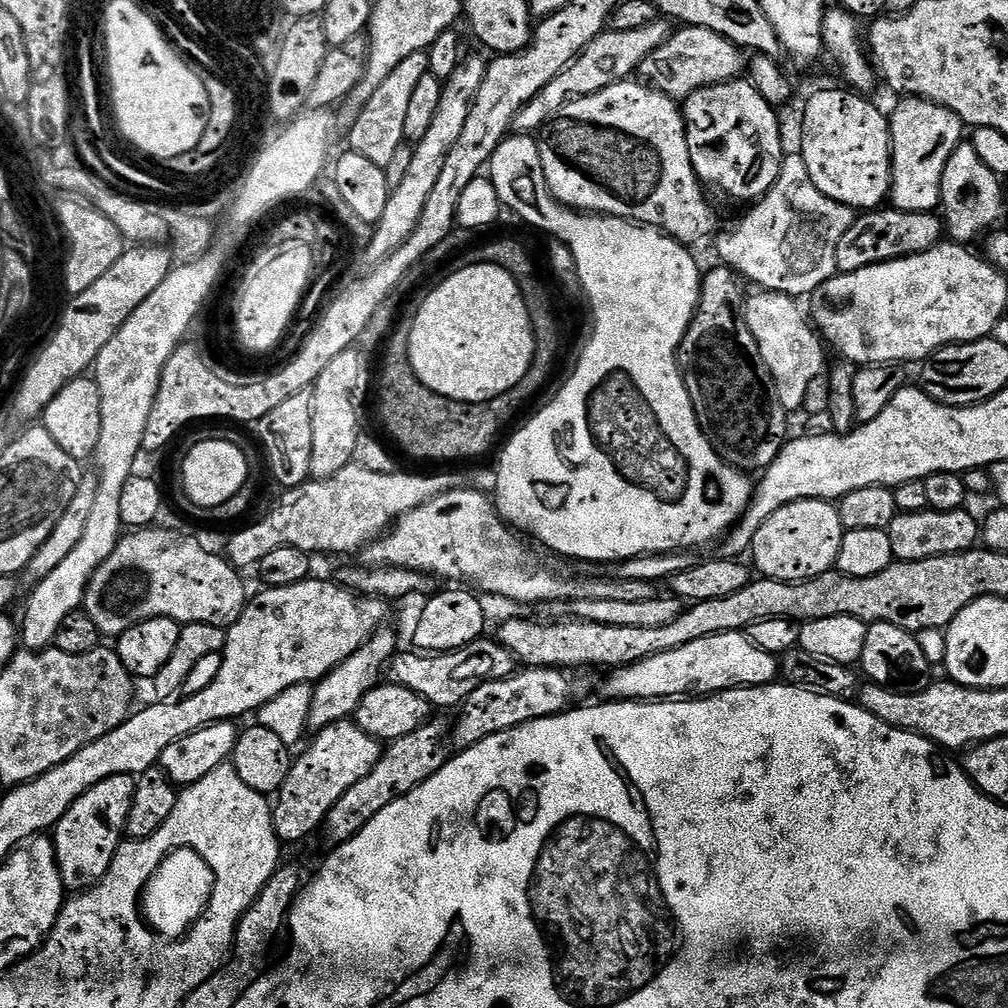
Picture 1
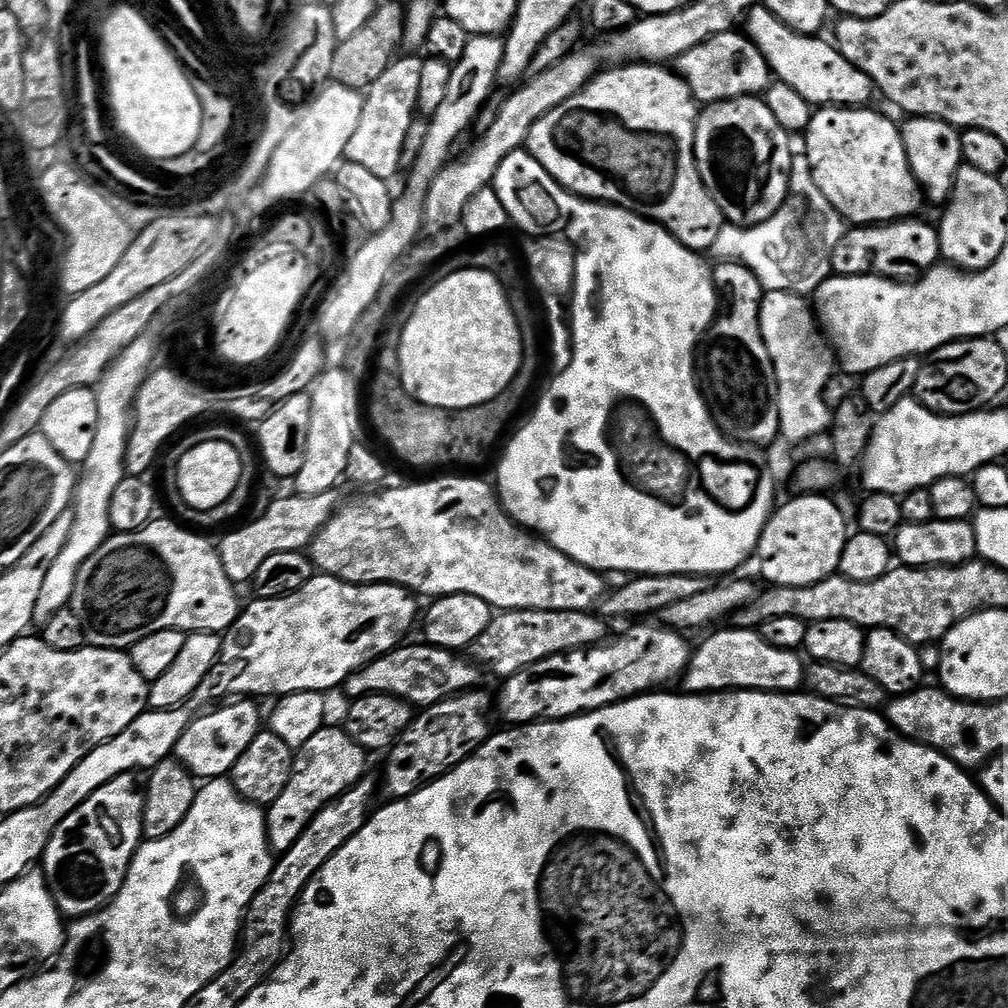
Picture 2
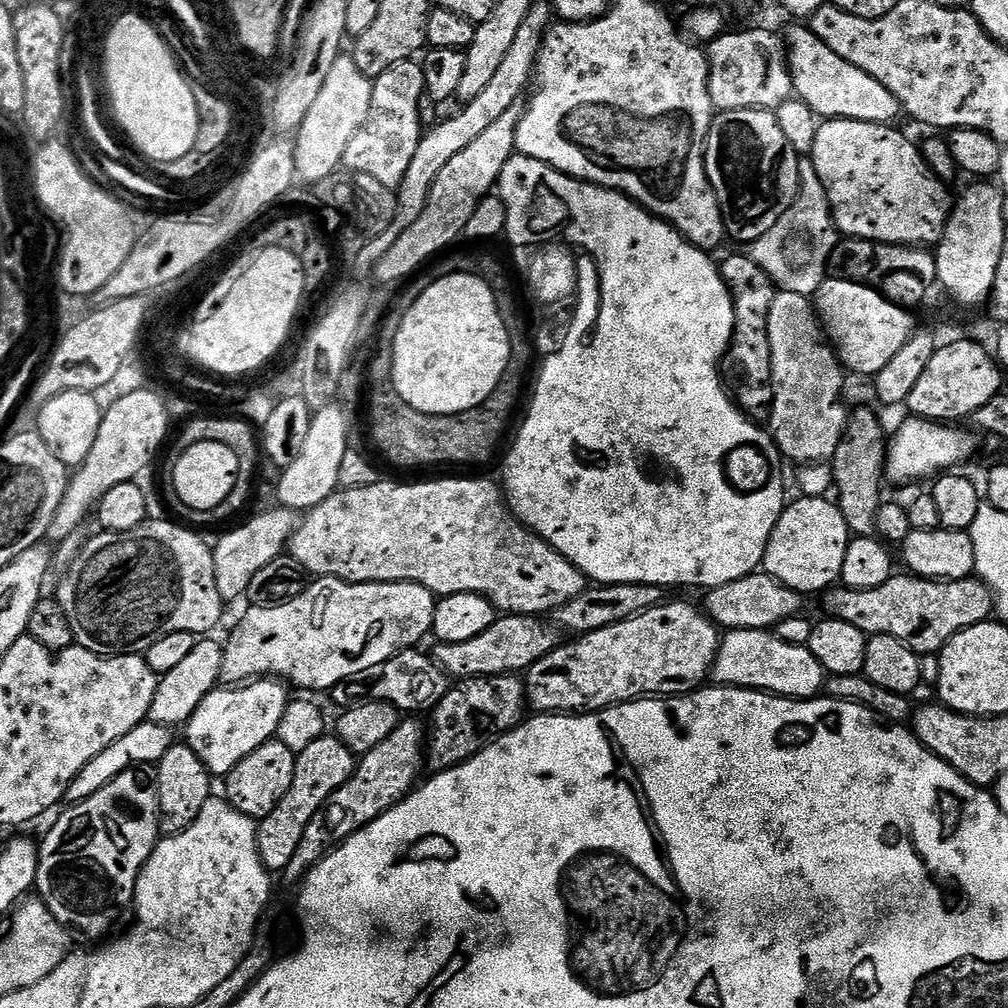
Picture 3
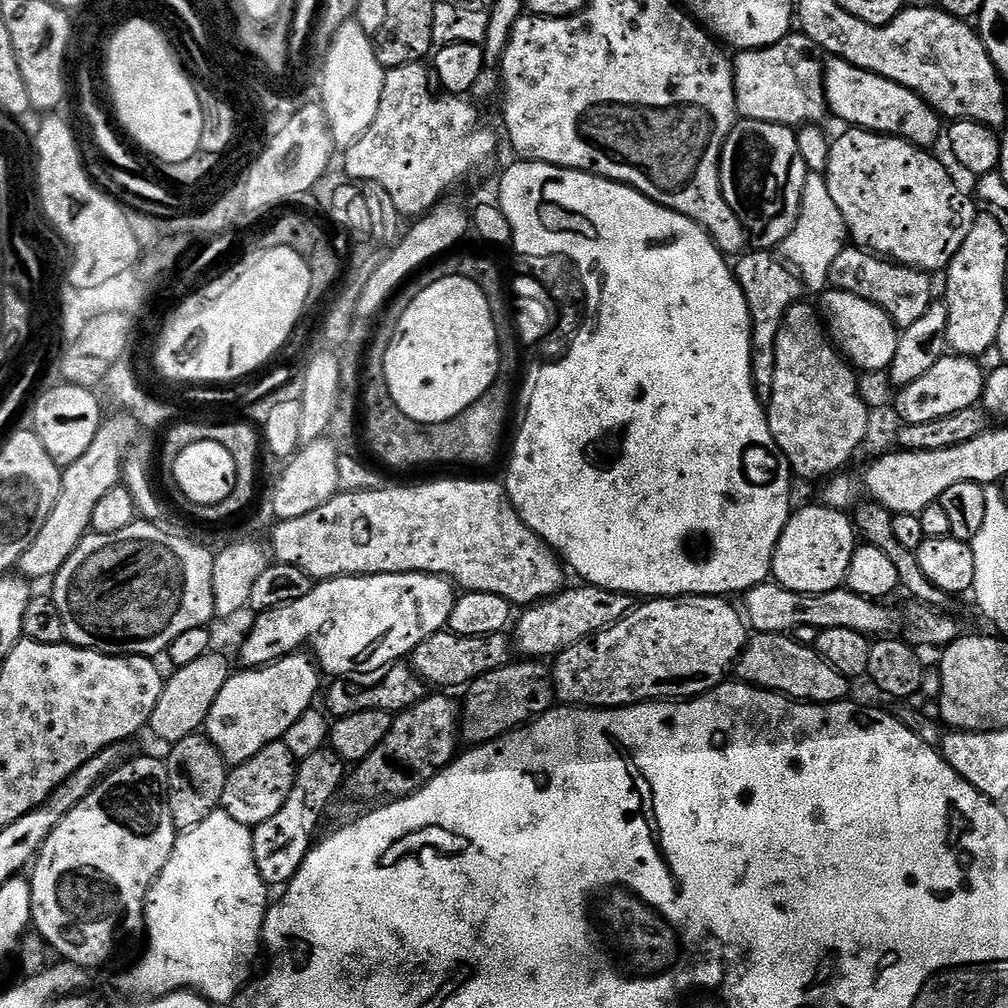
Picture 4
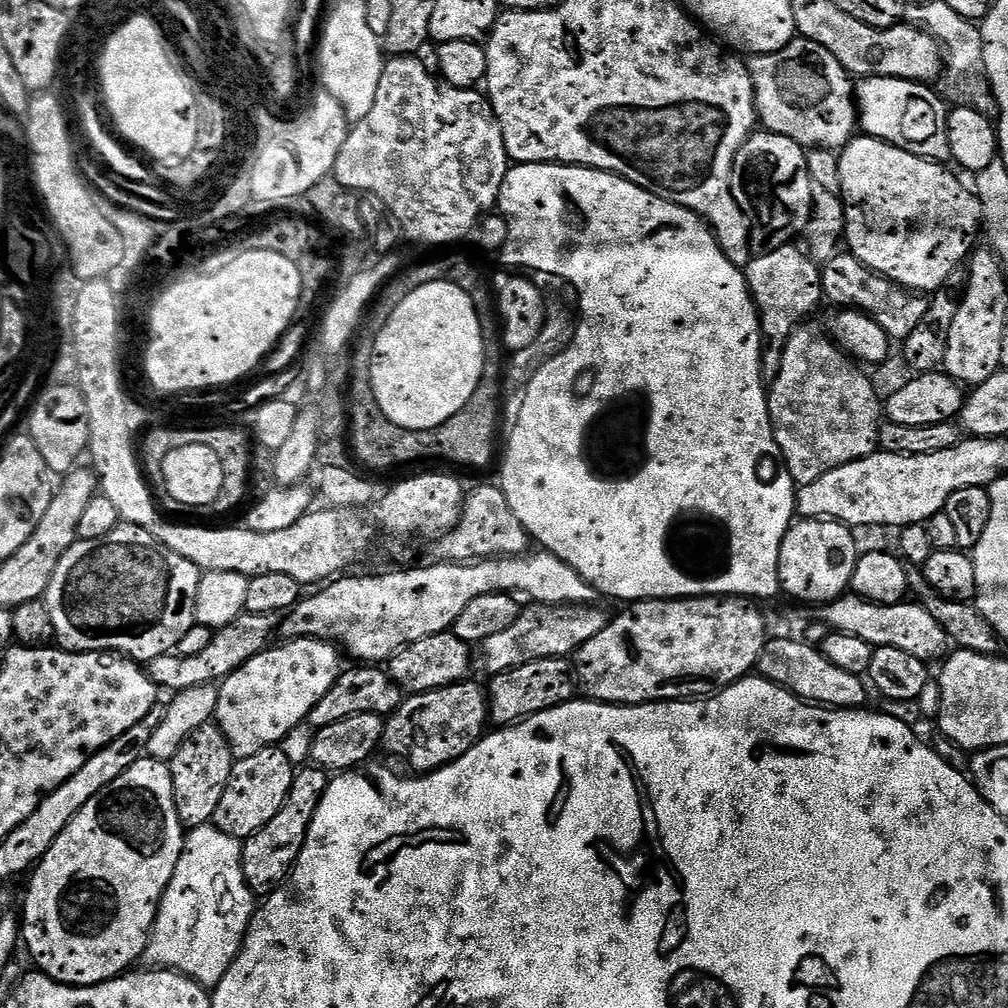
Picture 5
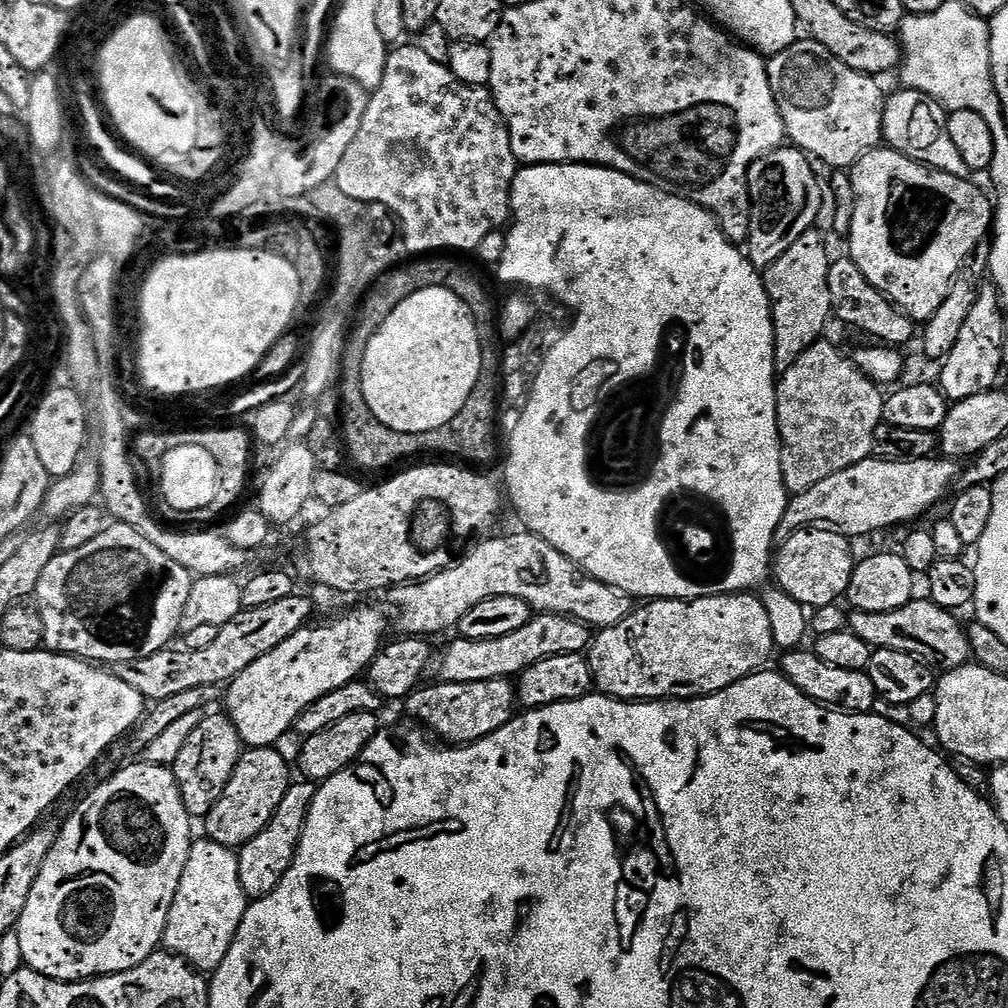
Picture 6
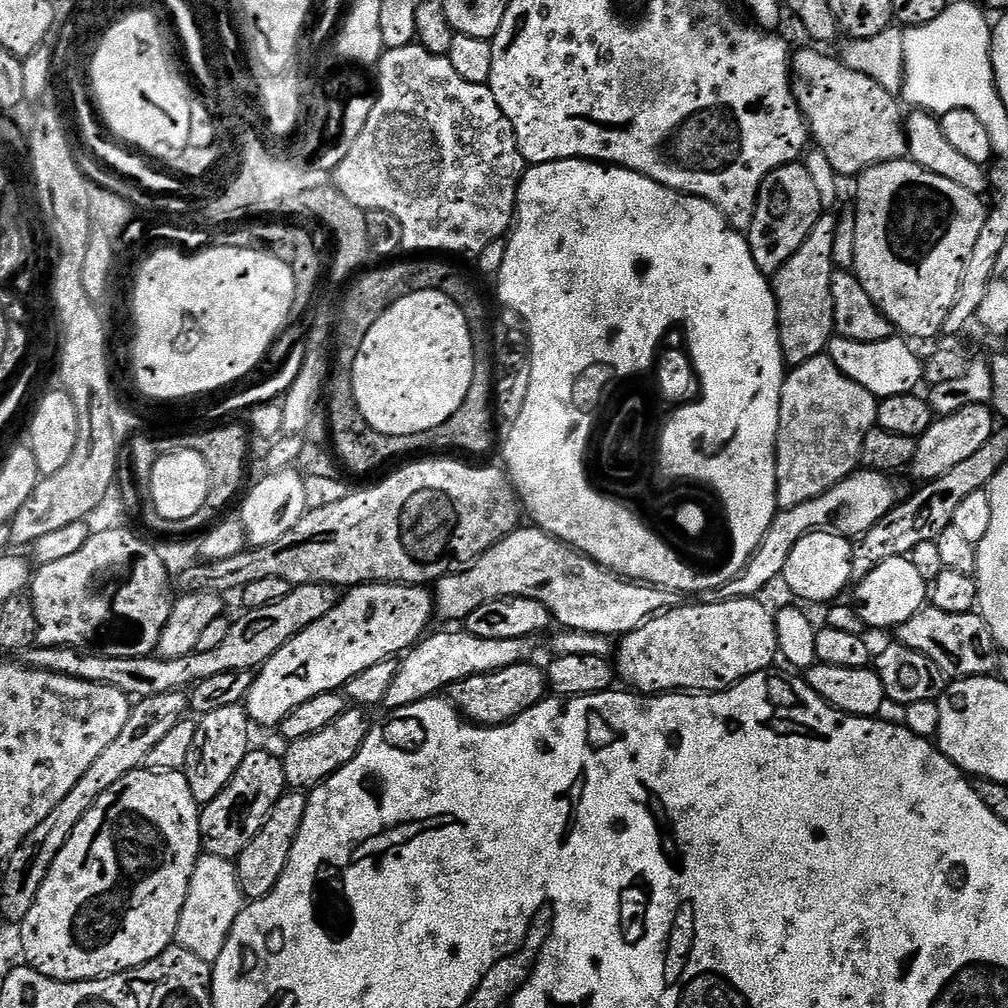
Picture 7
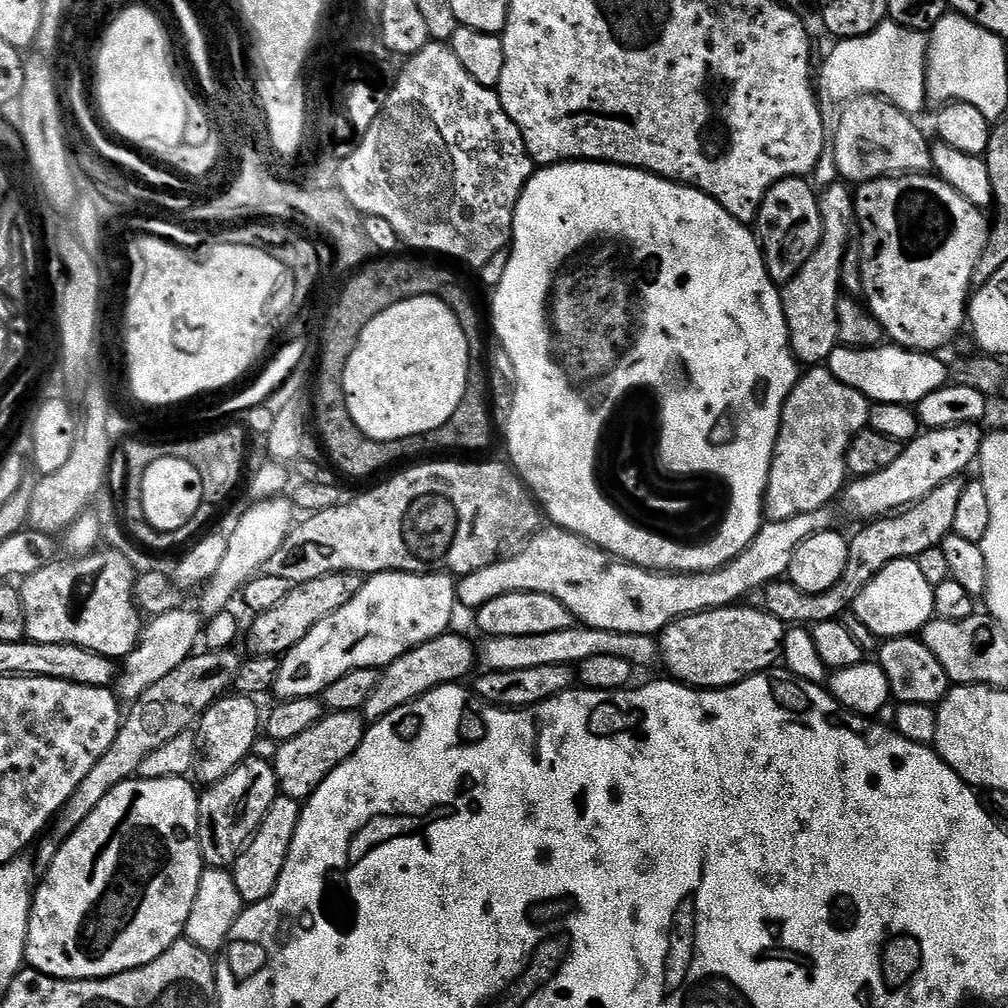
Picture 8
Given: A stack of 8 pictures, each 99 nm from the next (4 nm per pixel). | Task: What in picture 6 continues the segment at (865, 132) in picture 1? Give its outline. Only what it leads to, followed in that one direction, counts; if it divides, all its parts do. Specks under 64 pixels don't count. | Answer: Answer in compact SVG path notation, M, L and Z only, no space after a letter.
M881 146L867 152L850 169L856 209L846 243L847 255L866 274L874 286L901 308L914 322L927 322L950 294L954 278L964 261L975 248L981 247L984 235L989 235L994 224L994 204L989 193L975 188L971 179L946 174L937 168L927 168L901 152Z

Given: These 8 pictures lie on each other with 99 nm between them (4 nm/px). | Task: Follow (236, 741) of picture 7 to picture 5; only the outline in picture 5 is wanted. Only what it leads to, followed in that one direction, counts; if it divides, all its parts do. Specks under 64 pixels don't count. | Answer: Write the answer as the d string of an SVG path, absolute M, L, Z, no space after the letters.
M214 722L198 726L198 730L194 730L194 734L190 734L182 746L178 746L176 753L170 757L170 767L178 818L185 829L212 823L214 810L218 810L218 802L222 802L226 782L230 782L233 763L230 742L226 742L226 734L222 734Z

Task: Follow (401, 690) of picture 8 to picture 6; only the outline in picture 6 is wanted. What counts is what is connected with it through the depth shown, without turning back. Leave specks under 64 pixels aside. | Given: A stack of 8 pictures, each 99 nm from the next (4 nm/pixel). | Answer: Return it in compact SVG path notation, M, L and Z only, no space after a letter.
M542 612L533 615L532 620L526 622L526 626L513 630L510 634L502 634L502 638L485 640L456 638L440 660L439 679L449 684L516 678L542 658L584 652L593 639L593 629L576 617L564 616L560 612Z

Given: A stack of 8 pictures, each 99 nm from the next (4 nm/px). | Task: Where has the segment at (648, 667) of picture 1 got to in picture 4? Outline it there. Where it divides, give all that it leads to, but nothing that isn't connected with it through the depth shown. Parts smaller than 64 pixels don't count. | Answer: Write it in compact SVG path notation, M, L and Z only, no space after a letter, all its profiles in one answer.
M762 632L753 635L734 669L743 683L753 688L787 696L810 704L839 704L847 701L849 677L838 674L830 662L816 652L815 647L799 644L791 635L778 632Z

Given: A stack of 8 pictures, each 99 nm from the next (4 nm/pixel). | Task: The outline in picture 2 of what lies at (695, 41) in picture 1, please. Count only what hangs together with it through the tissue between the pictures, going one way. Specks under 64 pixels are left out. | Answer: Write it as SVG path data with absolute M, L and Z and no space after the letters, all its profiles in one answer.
M740 30L723 32L694 46L694 50L686 50L686 54L676 59L674 68L687 82L693 100L704 106L743 96L759 97L774 80L766 58L762 58L762 50Z

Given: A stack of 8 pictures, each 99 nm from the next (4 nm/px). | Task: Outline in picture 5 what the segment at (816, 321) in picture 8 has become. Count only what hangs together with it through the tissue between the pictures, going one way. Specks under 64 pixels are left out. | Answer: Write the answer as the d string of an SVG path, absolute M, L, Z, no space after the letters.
M791 243L773 252L753 255L746 269L748 289L752 291L752 301L760 314L760 335L764 337L760 374L768 382L778 378L786 342L796 325L807 321L811 317L808 315L824 300L821 265L803 247L796 247L795 243Z

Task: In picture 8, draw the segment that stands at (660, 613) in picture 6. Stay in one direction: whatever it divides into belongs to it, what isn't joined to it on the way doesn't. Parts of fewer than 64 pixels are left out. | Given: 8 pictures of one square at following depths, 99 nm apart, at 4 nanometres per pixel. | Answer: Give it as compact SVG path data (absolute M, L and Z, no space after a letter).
M759 606L744 607L715 608L693 616L683 616L680 620L675 620L673 624L667 624L658 636L660 660L668 671L665 673L671 679L687 684L689 688L711 690L728 688L731 684L742 682L755 672L768 672L771 664L781 659L786 625Z

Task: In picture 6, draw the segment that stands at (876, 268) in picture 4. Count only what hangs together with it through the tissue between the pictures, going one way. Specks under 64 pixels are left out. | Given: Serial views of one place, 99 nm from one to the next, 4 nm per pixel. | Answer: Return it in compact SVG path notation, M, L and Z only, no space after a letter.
M850 258L844 260L833 259L828 265L828 285L830 286L830 302L832 303L832 315L838 321L873 336L873 341L884 346L901 346L912 340L912 335L917 335L918 328L909 316L896 307L888 297L883 296L858 270L858 266Z

